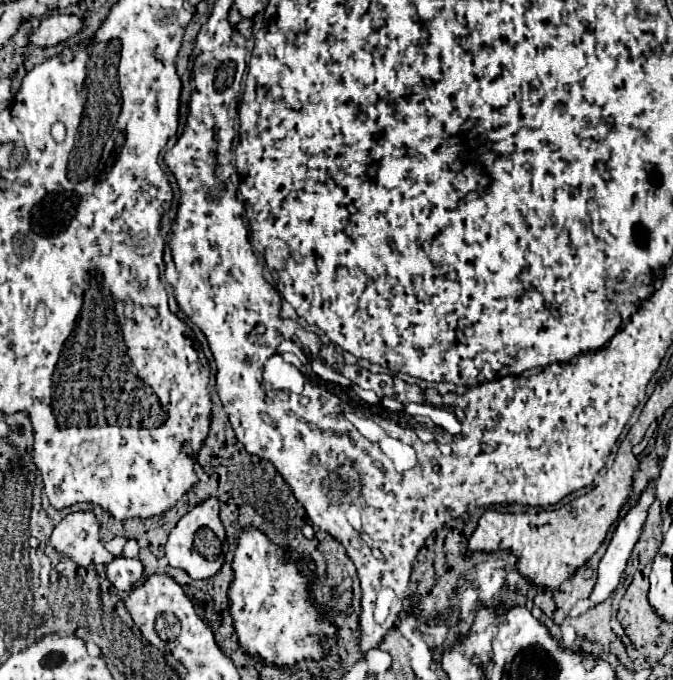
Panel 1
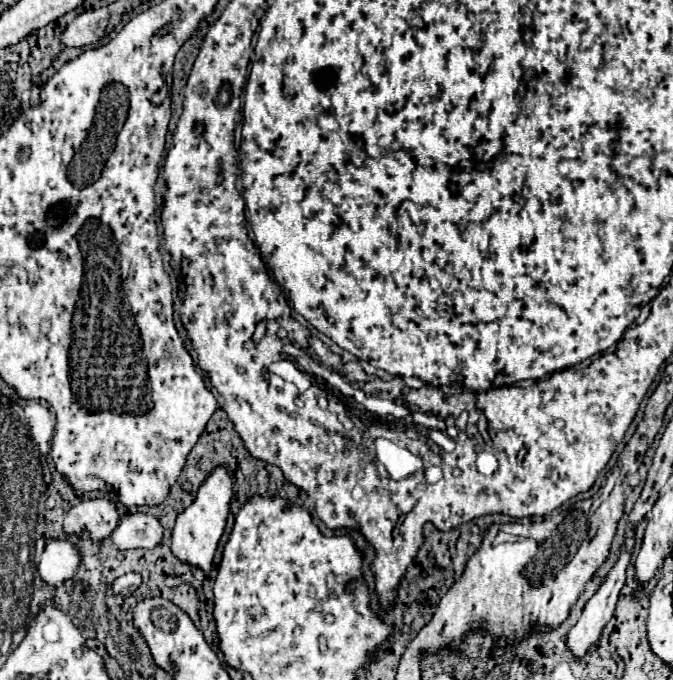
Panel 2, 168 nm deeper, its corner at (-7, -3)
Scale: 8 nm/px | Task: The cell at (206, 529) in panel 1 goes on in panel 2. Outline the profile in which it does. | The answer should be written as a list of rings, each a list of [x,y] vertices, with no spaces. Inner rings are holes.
[[[224,468],[212,470],[212,476],[200,486],[200,492],[196,494],[196,500],[176,518],[174,532],[172,532],[172,554],[194,568],[200,568],[204,572],[212,570],[214,554],[218,548],[218,542],[226,528],[226,518],[230,510],[230,498],[232,498],[232,480]]]

